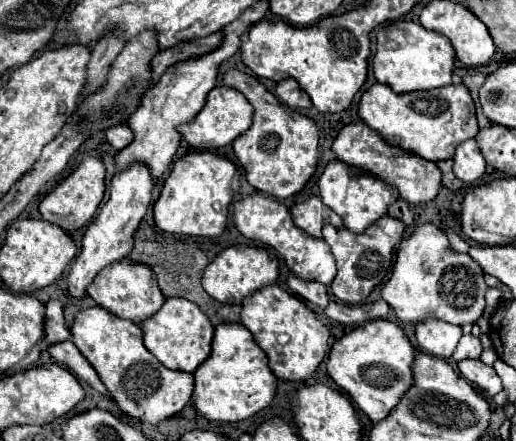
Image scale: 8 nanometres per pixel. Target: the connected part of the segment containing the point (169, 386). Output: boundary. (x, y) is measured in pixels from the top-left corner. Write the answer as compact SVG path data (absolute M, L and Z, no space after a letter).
M95 305L77 313L71 325L75 347L93 365L119 409L147 423L159 423L179 413L193 393L193 373L177 373L165 369L143 345L141 327L133 321L115 317L107 309Z

